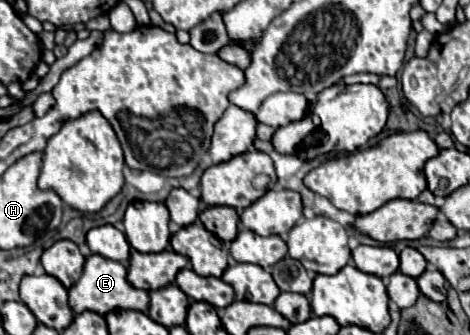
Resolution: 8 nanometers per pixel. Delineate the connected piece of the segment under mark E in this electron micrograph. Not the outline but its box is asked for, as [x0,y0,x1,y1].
[68,255,150,315]

